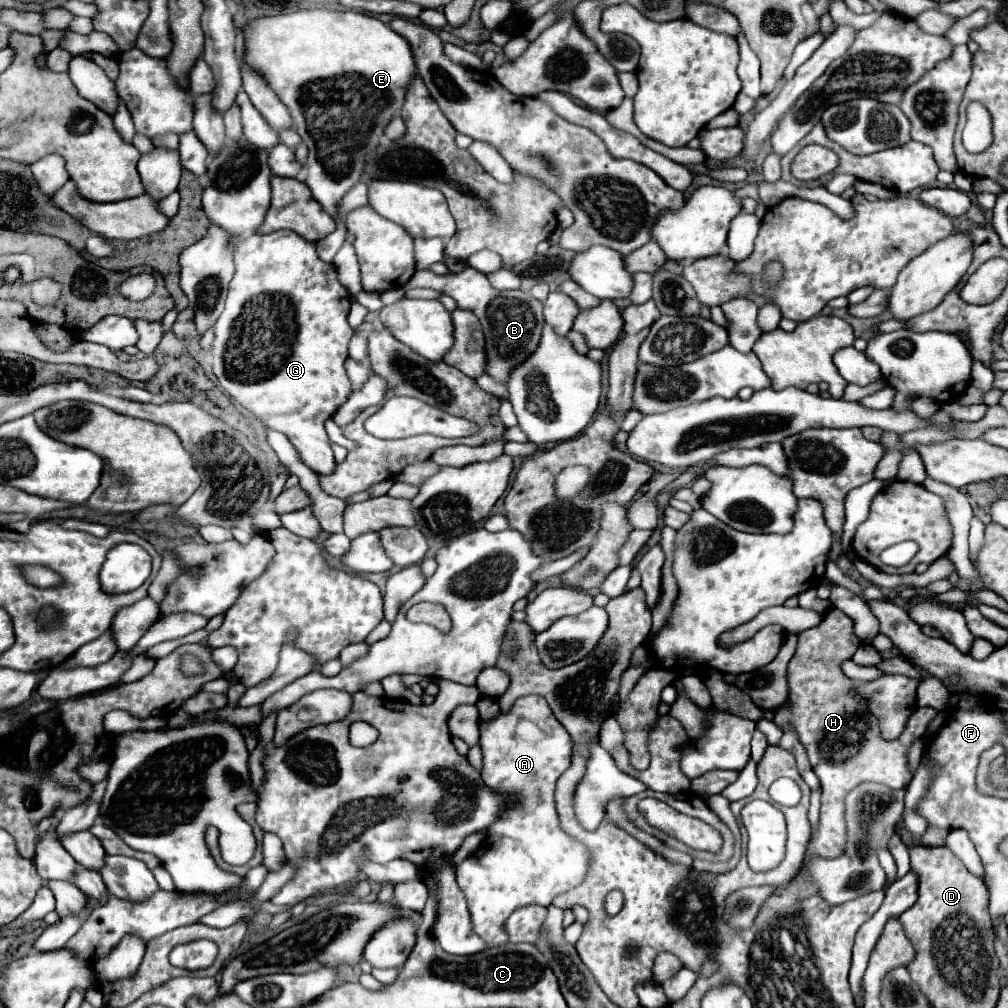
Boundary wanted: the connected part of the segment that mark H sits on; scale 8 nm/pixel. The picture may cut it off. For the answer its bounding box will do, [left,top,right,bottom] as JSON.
[775,609,937,861]

